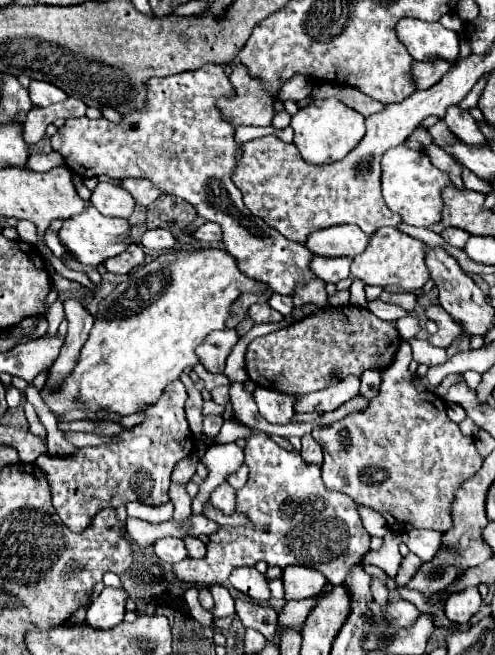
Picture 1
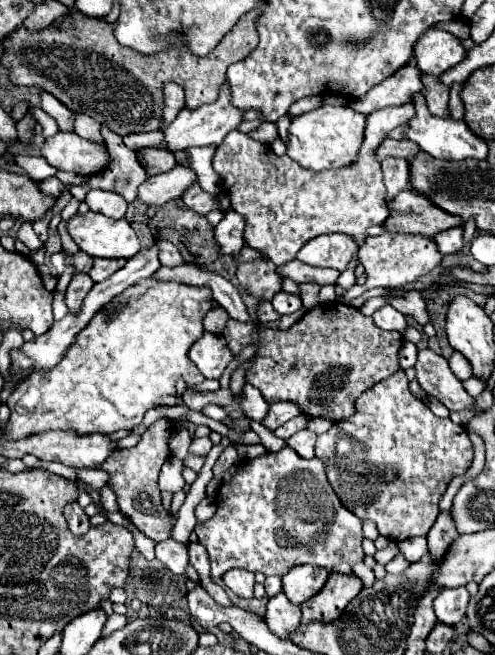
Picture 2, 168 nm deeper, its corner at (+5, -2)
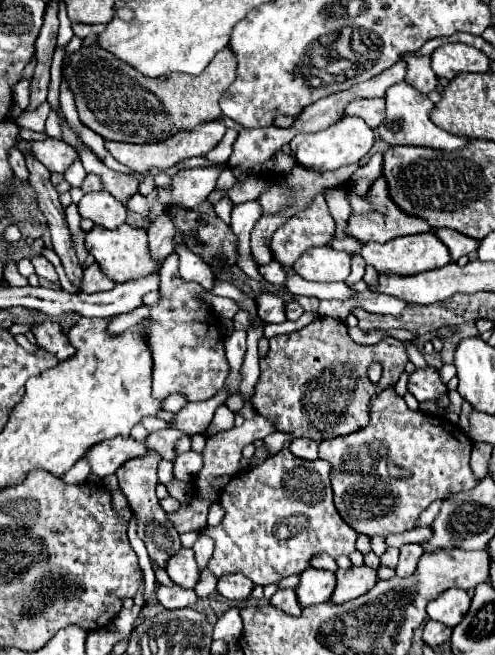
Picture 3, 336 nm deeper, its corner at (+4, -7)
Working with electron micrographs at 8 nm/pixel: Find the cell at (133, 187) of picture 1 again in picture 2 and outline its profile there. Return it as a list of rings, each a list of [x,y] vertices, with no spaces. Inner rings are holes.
[[[176,165],[166,173],[146,177],[146,181],[138,187],[138,199],[146,205],[164,205],[166,201],[180,197],[182,191],[190,183],[194,183],[194,179],[196,179],[194,171],[190,171],[188,167]]]

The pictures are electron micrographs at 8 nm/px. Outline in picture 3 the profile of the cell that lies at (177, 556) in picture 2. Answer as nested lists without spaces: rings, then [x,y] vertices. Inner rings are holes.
[[[181,548],[175,556],[171,556],[167,562],[167,574],[177,586],[193,590],[201,578],[193,550]]]

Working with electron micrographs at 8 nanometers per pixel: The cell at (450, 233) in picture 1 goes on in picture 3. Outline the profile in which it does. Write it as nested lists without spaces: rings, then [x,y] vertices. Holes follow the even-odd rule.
[[[439,228],[439,230],[435,230],[435,234],[437,234],[437,238],[449,248],[453,262],[457,262],[459,256],[471,254],[471,252],[475,252],[475,250],[479,248],[479,240],[473,240],[473,238],[469,238],[469,236],[463,236],[463,234],[459,234],[457,230]]]

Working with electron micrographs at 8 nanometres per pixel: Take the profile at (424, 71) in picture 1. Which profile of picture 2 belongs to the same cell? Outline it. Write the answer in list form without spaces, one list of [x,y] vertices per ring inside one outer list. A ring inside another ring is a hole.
[[[404,65],[390,79],[378,83],[374,89],[366,93],[366,97],[352,101],[352,109],[368,115],[374,109],[382,109],[388,105],[408,103],[414,93],[422,93],[422,71],[416,65]]]

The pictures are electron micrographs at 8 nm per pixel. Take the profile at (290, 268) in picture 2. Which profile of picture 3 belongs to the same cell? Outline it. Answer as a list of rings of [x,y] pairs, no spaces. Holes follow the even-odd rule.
[[[269,262],[269,264],[263,264],[259,266],[259,274],[263,274],[263,278],[267,282],[273,282],[273,284],[285,284],[285,272],[283,272],[283,266],[279,262]]]

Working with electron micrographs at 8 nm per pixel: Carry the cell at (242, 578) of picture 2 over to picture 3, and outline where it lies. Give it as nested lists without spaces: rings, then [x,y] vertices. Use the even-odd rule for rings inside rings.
[[[227,574],[217,580],[217,592],[233,602],[247,600],[251,596],[251,590],[253,590],[253,584],[243,574]]]

